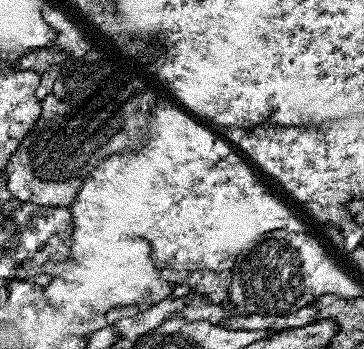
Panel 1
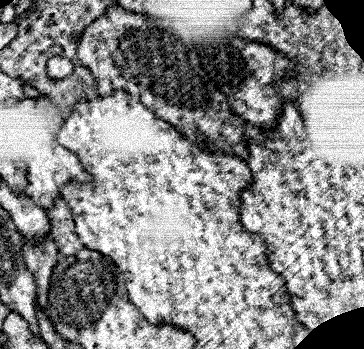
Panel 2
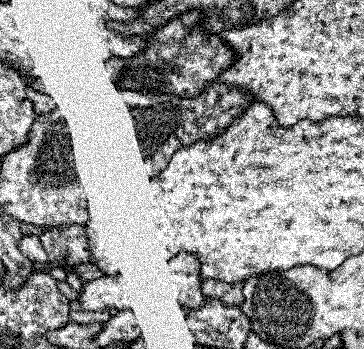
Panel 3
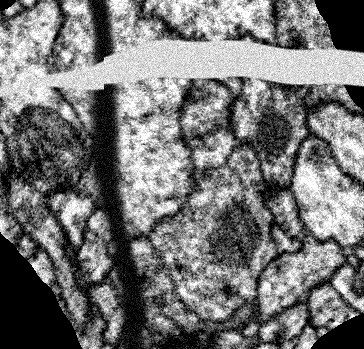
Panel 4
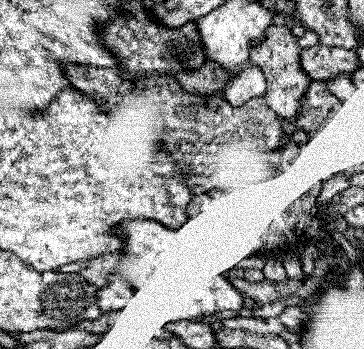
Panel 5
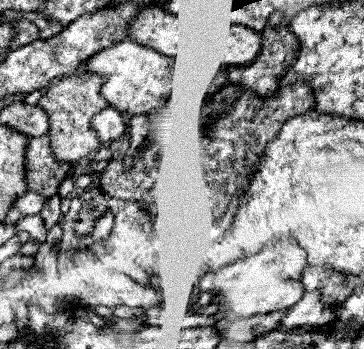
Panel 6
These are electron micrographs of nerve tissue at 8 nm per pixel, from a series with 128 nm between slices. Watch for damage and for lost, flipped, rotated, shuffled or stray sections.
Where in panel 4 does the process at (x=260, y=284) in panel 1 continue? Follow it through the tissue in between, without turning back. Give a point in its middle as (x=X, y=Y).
(x=44, y=135)

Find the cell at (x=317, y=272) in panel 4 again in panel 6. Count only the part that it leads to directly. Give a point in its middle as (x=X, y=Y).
(x=73, y=102)

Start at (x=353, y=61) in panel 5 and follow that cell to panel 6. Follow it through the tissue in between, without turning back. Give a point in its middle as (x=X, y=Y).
(x=30, y=120)

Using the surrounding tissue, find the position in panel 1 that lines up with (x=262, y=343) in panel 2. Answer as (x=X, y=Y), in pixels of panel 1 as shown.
(x=362, y=160)

